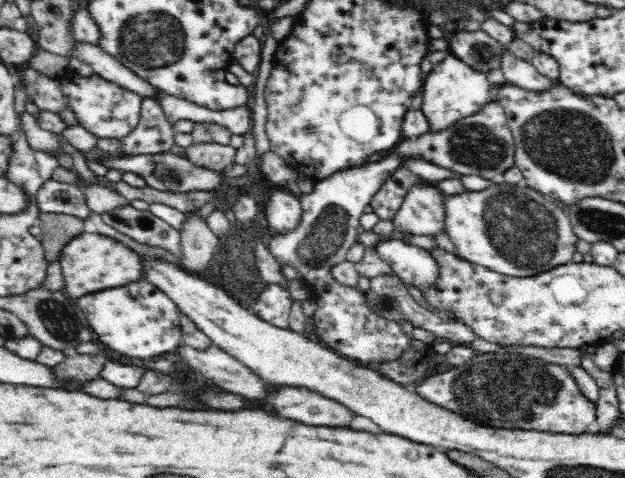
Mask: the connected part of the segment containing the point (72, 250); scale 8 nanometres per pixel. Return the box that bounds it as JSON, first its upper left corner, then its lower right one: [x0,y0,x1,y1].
[58,232,147,298]

